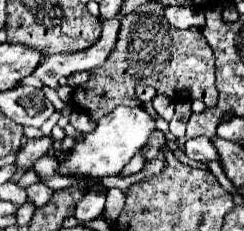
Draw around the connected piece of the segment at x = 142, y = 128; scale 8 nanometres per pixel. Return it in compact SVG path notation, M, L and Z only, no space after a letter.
M116 106L110 114L102 116L96 124L94 132L82 134L82 140L74 138L74 146L68 152L64 162L58 162L58 174L74 176L74 174L88 174L94 178L102 176L118 176L122 168L130 162L130 158L142 148L148 140L150 132L154 130L154 120L146 114L144 108L128 108Z

